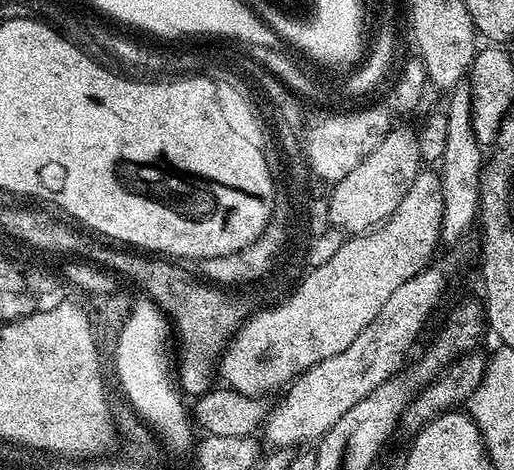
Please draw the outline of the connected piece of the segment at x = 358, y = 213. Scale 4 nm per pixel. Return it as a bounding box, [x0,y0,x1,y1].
[328,126,422,236]

